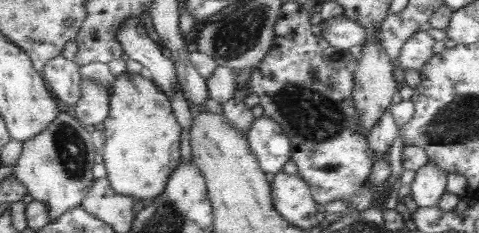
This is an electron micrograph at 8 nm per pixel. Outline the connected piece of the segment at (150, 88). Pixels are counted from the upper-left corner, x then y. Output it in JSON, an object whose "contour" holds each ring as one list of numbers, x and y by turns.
{"contour":[[128,72,118,75,113,84,111,94,111,108,109,119,105,122,107,141,101,157,104,158,108,171,108,178,112,181,118,193,130,195,138,199,154,200,166,191,178,165,182,163,182,126,174,114,170,95,162,88,148,72]]}

